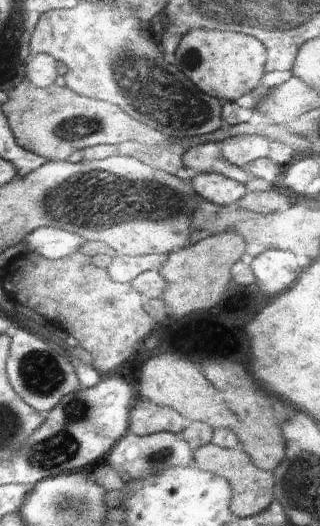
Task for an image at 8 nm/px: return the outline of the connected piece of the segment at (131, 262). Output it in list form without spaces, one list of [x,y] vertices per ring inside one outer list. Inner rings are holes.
[[[160,255],[158,263],[154,257],[114,257],[108,267],[108,273],[112,275],[112,279],[128,283],[144,271],[160,271],[164,261],[166,255]]]

